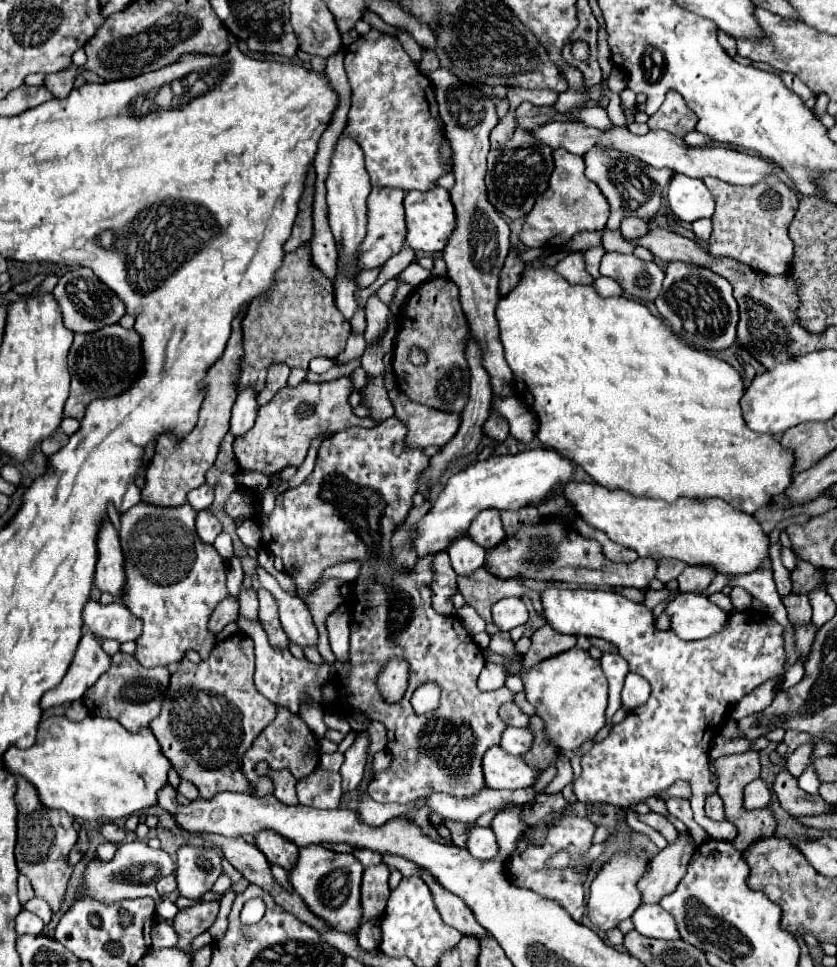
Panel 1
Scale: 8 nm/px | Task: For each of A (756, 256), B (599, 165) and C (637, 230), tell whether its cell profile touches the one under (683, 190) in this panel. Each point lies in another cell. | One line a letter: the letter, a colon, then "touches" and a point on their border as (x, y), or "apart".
A: touches (712, 195)
B: touches (668, 184)
C: apart

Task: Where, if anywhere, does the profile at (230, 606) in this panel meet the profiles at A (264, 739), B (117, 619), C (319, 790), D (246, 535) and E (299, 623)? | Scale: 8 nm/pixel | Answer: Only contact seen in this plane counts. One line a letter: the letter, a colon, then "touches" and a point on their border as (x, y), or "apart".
A: apart
B: apart
C: apart
D: apart
E: apart

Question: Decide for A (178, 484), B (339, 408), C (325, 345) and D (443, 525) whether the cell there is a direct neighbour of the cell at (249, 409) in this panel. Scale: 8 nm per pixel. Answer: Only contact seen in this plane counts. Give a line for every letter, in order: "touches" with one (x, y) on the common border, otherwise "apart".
A: touches (230, 412)
B: touches (252, 426)
C: touches (248, 389)
D: apart

